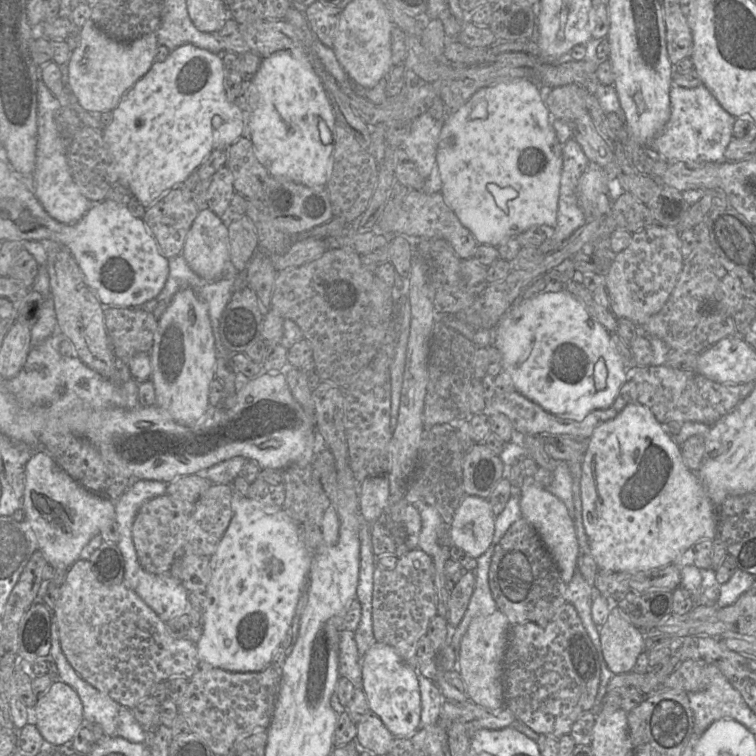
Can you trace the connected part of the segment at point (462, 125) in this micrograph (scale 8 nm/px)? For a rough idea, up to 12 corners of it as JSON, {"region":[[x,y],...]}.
{"region":[[539,84],[446,120],[442,196],[478,244],[555,228],[561,148]]}

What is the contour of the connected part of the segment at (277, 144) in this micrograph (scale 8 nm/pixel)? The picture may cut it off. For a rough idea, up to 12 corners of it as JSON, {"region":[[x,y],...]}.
{"region":[[263,57],[250,140],[270,176],[326,186],[336,117],[310,61]]}

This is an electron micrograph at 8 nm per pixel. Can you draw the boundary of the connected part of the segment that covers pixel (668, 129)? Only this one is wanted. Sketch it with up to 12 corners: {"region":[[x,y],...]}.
{"region":[[672,85],[646,147],[666,161],[725,160],[736,118],[703,85]]}

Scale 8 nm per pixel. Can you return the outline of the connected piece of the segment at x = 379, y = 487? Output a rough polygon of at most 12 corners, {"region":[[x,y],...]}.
{"region":[[387,476],[358,485],[359,514],[375,521],[388,507]]}

